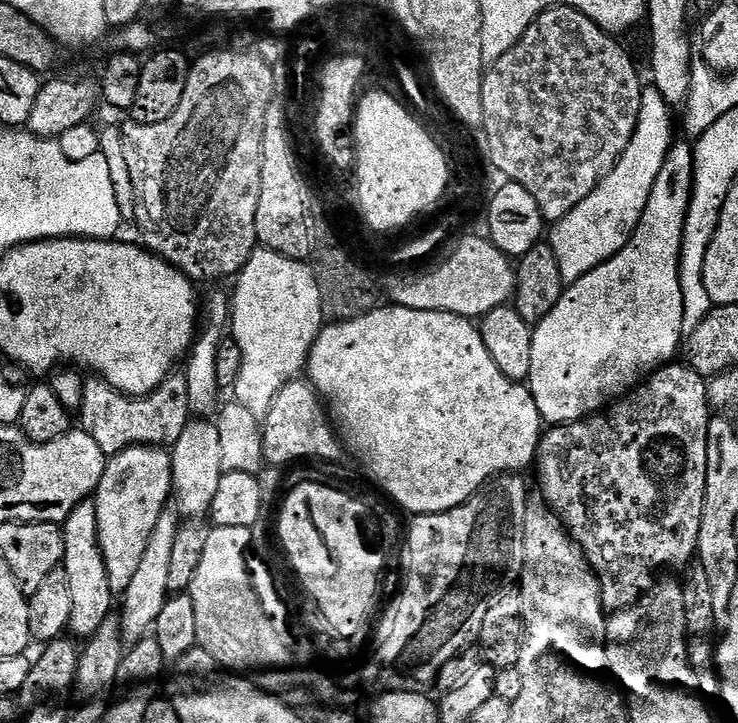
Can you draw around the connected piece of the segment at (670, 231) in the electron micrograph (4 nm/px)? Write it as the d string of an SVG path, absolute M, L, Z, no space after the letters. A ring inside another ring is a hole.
M673 143L672 148L666 154L666 162L662 162L662 170L658 173L657 180L654 181L654 190L650 190L650 202L646 202L646 210L642 210L642 218L626 246L614 254L602 266L590 270L582 278L578 278L573 284L567 285L554 310L542 318L540 324L532 329L532 341L534 342L534 351L530 357L530 374L527 378L528 389L532 391L534 402L540 411L541 421L545 425L555 426L557 424L569 424L575 420L582 420L585 416L593 416L594 413L608 407L609 404L620 399L621 396L632 391L637 384L648 379L652 373L663 368L665 364L677 359L676 351L679 353L682 348L682 341L686 334L682 330L682 282L680 281L680 251L682 250L682 234L686 226L686 214L690 206L692 197L692 183L694 182L694 158L692 157L694 148L691 143L680 144Z

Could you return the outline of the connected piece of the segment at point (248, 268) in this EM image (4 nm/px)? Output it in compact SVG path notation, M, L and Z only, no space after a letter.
M257 247L235 284L236 293L230 296L230 336L242 350L242 370L238 370L234 400L262 418L278 390L305 371L312 343L326 317L316 275L303 260L291 260Z

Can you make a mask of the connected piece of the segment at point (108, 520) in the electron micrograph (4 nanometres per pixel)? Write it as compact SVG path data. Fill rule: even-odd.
M139 444L127 448L111 457L102 474L102 482L95 490L94 503L98 514L98 538L102 558L106 562L106 574L110 578L110 590L114 594L123 594L134 579L134 573L142 563L142 554L150 543L150 534L158 518L169 507L172 494L172 458L163 447L151 444Z

